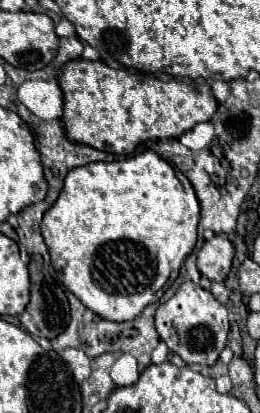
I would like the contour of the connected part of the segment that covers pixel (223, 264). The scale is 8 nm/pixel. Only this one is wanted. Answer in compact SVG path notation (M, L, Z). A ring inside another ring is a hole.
M217 234L207 240L197 256L197 268L213 282L223 282L231 270L235 248L225 234Z

